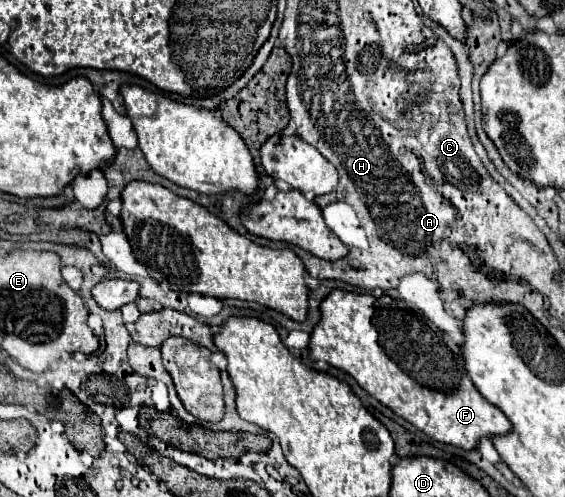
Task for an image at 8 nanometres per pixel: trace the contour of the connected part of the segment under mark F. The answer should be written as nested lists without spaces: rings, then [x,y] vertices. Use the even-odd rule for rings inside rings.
[[[332,290],[330,296],[322,302],[322,320],[310,334],[310,358],[324,360],[330,366],[348,372],[358,382],[358,386],[374,396],[380,404],[388,406],[396,416],[408,420],[426,436],[438,442],[462,450],[476,450],[482,438],[500,436],[512,430],[510,420],[470,382],[470,376],[462,366],[460,346],[456,342],[452,344],[452,338],[438,330],[434,322],[410,310],[404,300],[396,300],[392,296],[382,296],[376,300],[370,294]]]

